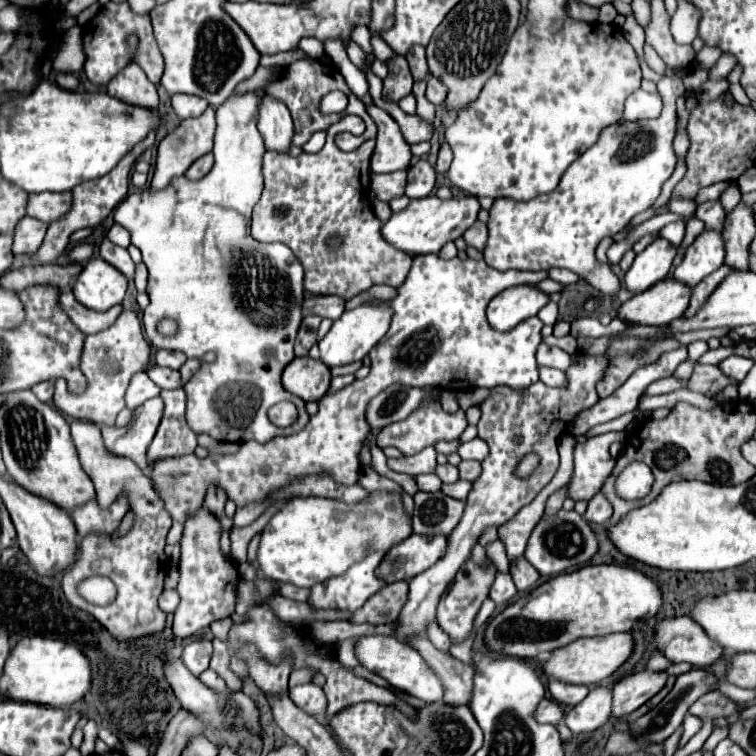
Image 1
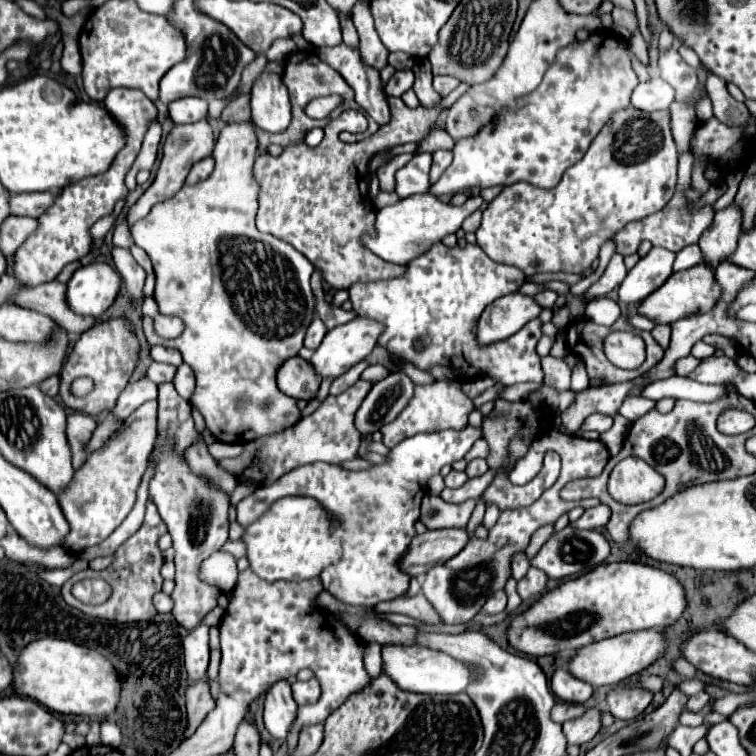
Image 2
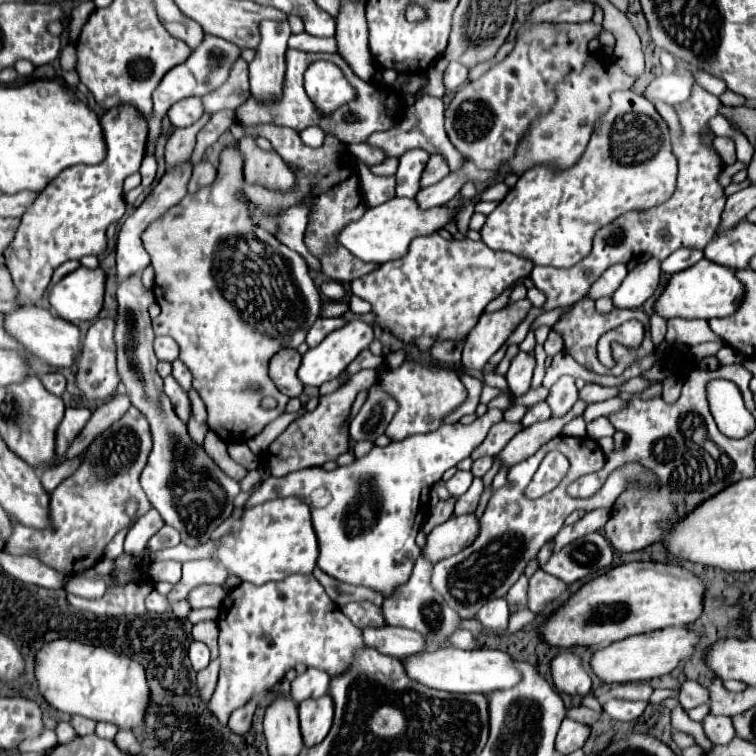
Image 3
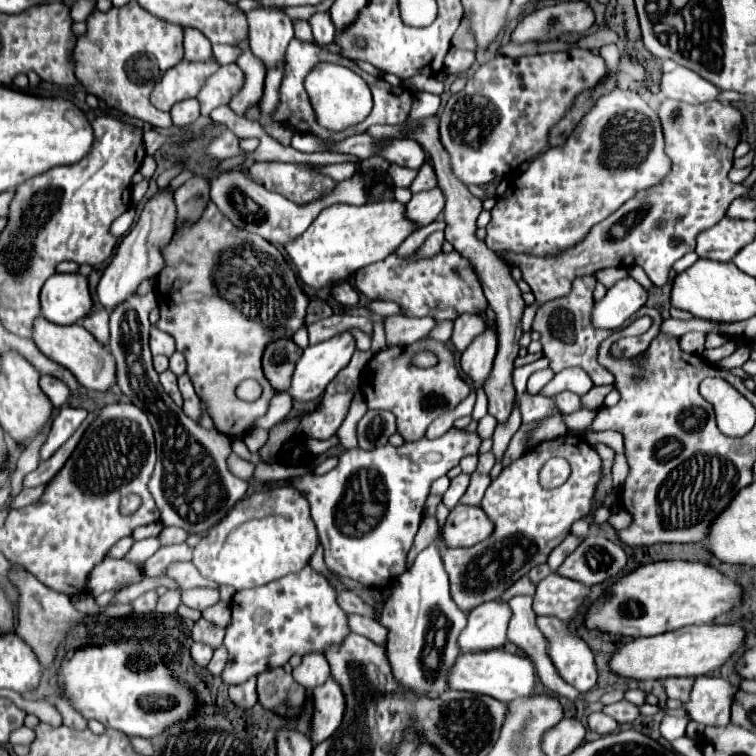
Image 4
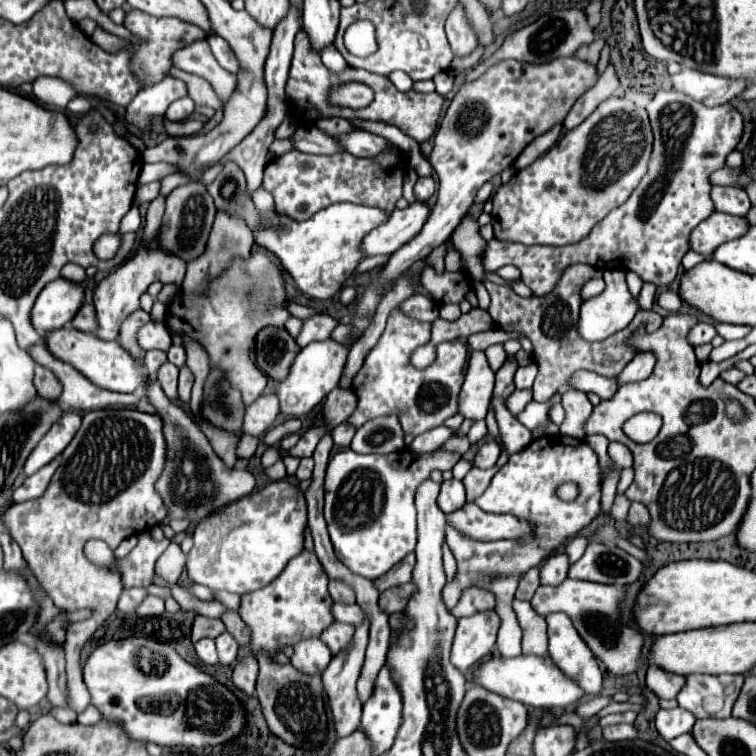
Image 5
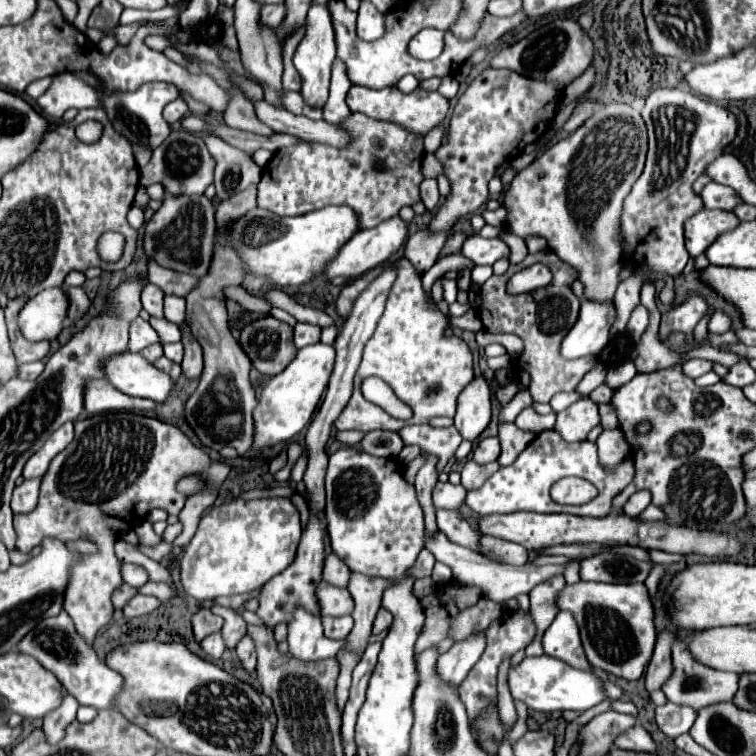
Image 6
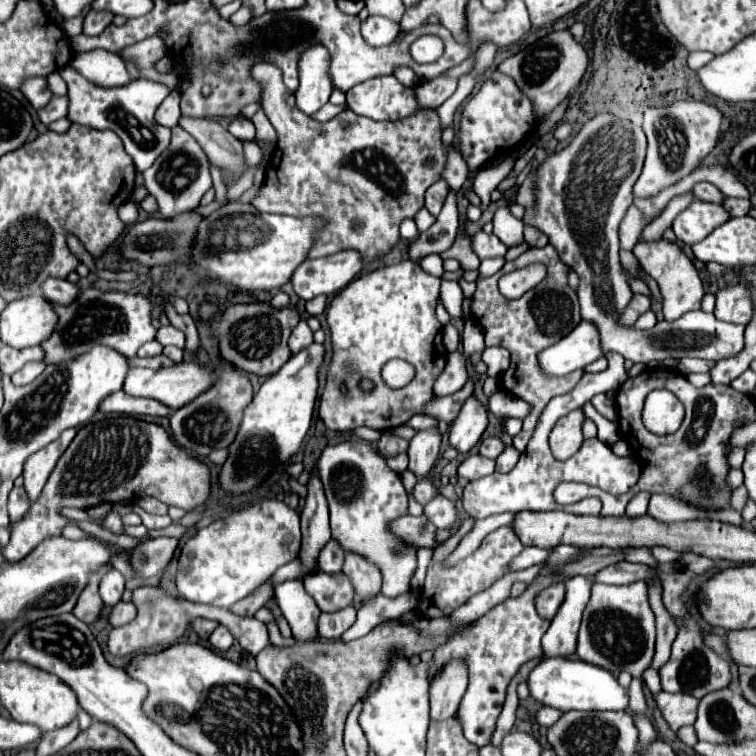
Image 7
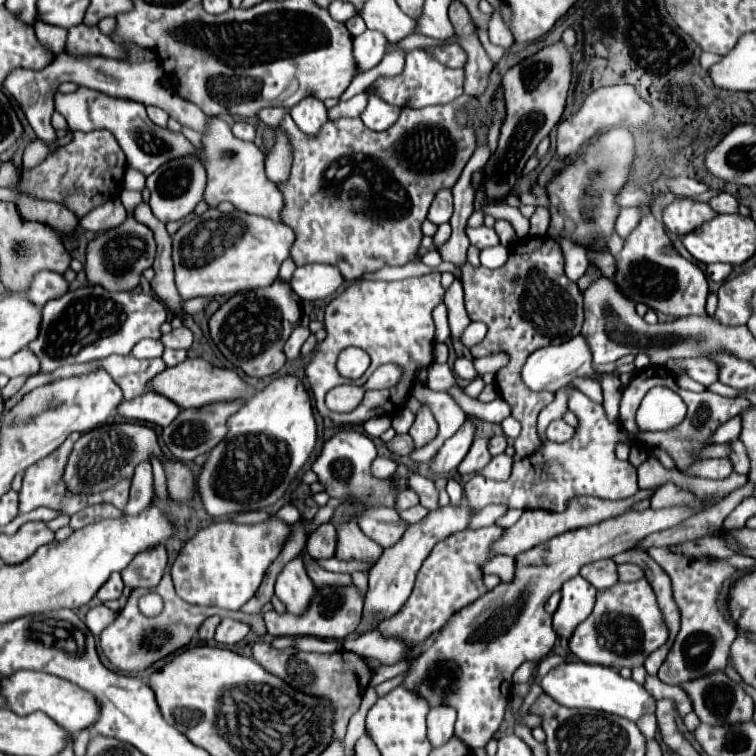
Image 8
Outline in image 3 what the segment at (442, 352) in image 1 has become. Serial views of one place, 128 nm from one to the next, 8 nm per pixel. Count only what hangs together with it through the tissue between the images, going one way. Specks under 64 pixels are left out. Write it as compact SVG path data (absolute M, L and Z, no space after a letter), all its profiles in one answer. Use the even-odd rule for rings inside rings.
M430 234L412 240L404 258L386 262L378 270L356 278L350 290L372 304L376 326L400 342L416 344L420 352L428 352L440 340L464 340L488 302L518 278L530 276L532 268L532 262L508 252L492 252L480 240L448 242L440 234ZM520 350L512 358L510 368L506 372L506 382L508 382L508 388L514 392L514 396L520 396L520 394L524 394L524 392L530 390L534 366L536 366L536 360L528 352ZM373 369L361 370L352 376L352 380L328 394L320 396L320 404L314 412L306 412L302 418L292 422L270 446L264 454L260 454L260 462L268 464L272 476L286 476L290 472L310 468L310 466L322 466L328 460L336 460L340 454L350 450L350 434L348 434L348 418L352 404L356 400L356 394L360 390L366 390L376 383L376 372Z

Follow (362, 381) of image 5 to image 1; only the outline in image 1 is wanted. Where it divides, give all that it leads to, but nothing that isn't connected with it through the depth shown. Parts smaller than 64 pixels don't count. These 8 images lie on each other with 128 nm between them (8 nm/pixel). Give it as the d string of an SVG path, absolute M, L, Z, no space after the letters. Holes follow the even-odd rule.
M428 402L424 404L424 408L412 412L412 416L408 416L402 422L394 422L388 424L386 428L382 428L378 432L378 446L386 448L386 446L394 446L398 448L404 456L414 456L418 454L422 448L436 444L440 440L456 440L466 428L466 416L464 410L458 410L456 414L448 414L442 410L442 406L438 402Z

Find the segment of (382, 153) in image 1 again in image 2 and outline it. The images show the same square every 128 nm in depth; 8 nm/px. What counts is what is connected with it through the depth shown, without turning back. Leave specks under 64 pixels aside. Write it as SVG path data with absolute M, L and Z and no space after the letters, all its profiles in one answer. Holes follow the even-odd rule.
M340 44L336 48L316 48L316 54L320 56L320 60L340 72L342 78L354 88L354 100L360 104L360 108L364 108L370 118L374 118L380 126L390 122L390 110L382 90L380 74L378 70L362 64L358 50Z

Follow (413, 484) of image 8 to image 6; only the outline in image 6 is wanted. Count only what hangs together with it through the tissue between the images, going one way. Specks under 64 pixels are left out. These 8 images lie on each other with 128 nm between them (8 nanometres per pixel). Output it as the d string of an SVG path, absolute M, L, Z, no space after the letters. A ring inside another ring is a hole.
M438 510L438 528L446 534L448 540L470 548L474 552L480 552L480 536L474 532L472 526L466 526L466 520L460 520L458 512L448 512L448 510Z

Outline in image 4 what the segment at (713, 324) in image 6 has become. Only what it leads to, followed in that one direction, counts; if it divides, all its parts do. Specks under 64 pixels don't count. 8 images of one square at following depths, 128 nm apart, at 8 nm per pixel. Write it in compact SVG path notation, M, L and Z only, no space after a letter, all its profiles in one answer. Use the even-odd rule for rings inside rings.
M686 332L682 338L680 338L680 346L690 352L690 354L702 354L704 352L704 336L702 332Z

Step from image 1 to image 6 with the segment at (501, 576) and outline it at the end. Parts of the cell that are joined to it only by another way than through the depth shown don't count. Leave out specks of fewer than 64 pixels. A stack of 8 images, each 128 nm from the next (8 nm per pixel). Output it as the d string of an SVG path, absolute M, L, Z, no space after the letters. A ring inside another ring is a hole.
M482 630L456 642L438 660L436 668L440 672L440 678L448 680L450 684L460 686L462 680L468 676L470 668L480 660L484 648L486 648L486 634Z

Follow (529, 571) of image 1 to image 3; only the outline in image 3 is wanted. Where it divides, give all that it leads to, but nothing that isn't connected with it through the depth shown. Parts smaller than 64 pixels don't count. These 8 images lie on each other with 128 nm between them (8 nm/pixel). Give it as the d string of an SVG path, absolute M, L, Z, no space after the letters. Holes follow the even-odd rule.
M538 568L530 576L530 584L528 584L528 608L532 612L540 612L548 602L552 602L566 588L568 588L568 584L564 584L562 580L554 578L552 574Z

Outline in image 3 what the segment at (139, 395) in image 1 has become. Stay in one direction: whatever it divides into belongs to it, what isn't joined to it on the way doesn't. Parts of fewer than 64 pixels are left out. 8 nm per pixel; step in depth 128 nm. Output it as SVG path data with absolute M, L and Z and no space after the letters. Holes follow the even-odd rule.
M116 394L116 396L112 396L112 400L100 404L100 406L94 410L94 414L92 414L90 422L86 424L86 428L84 428L84 430L80 432L80 436L74 440L72 448L68 448L66 458L74 458L74 456L78 456L84 448L88 448L88 446L92 444L92 440L98 438L104 430L108 430L116 420L120 420L130 406L132 406L132 404L130 404L128 394Z

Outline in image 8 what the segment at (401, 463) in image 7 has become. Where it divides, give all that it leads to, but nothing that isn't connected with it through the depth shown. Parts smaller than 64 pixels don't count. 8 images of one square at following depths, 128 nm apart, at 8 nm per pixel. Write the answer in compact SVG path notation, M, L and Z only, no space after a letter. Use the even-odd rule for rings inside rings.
M376 458L372 462L372 474L380 476L380 478L392 476L396 472L396 468L398 468L398 464L394 460L390 460L390 458Z

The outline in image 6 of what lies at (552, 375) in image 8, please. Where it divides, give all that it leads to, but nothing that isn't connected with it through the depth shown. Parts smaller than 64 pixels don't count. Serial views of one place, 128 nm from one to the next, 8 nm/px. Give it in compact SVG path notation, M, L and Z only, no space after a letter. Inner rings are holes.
M582 300L580 316L562 342L562 356L568 360L574 360L574 358L580 358L586 354L600 352L608 344L610 328L612 328L614 320L616 320L616 304L614 302L608 304L608 302L596 302L596 300Z

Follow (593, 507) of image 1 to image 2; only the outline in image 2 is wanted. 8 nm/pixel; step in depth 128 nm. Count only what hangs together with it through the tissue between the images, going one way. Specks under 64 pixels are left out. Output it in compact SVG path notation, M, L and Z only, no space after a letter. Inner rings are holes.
M598 504L594 508L588 508L582 518L578 518L572 526L584 528L584 530L594 530L594 528L604 528L610 520L610 508L604 504Z

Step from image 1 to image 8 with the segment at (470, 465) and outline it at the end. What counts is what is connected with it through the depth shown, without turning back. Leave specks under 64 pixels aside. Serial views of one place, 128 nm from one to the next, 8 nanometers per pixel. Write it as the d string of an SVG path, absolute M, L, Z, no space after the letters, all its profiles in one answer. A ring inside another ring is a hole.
M494 436L494 438L490 438L490 442L488 442L488 452L490 452L492 456L502 454L504 450L506 450L506 436Z

